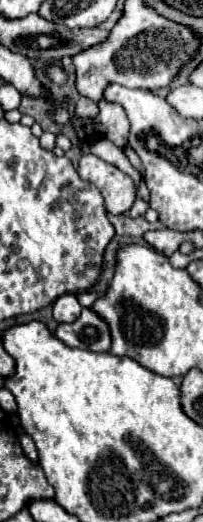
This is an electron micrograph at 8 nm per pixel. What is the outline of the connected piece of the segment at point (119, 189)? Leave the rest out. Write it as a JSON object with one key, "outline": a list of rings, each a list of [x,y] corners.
{"outline":[[[85,152],[79,160],[77,172],[81,180],[87,180],[99,188],[105,200],[105,210],[109,214],[125,214],[133,206],[135,186],[131,178],[113,164],[101,160],[91,152]]]}

